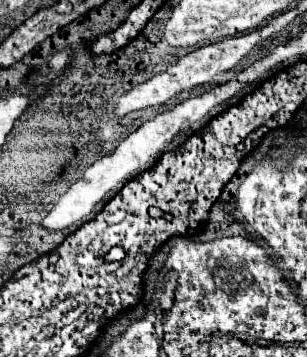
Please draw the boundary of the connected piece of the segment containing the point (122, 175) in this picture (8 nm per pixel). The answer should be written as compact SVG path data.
M240 81L238 85L234 83L224 83L224 85L218 85L202 95L196 95L196 97L188 97L186 101L178 103L174 109L166 111L166 113L160 113L156 115L152 121L146 121L140 129L136 129L134 133L130 133L124 141L120 141L120 145L110 153L110 155L104 155L100 159L96 159L80 179L76 179L70 189L58 199L58 203L52 207L52 211L46 215L46 219L42 221L42 225L46 229L52 229L52 231L58 231L58 229L66 229L70 225L74 225L76 221L84 221L86 215L100 203L104 201L112 191L118 191L120 187L124 187L128 181L136 179L140 173L152 169L164 153L170 153L170 151L176 151L186 139L190 139L194 133L198 133L198 129L202 129L200 125L206 125L206 123L200 123L206 115L212 113L214 107L226 103L230 97L238 95L238 91L250 91L252 89L252 83L246 83L246 81Z

